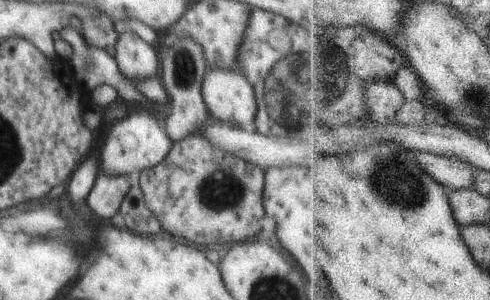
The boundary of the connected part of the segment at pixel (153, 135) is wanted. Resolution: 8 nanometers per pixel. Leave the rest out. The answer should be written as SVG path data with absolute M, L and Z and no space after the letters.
M138 112L134 116L120 120L116 126L110 128L110 132L99 150L100 166L98 168L100 170L98 170L98 174L104 172L108 176L138 176L144 170L162 162L172 147L172 138L168 136L162 120L152 112L148 112L148 114Z

